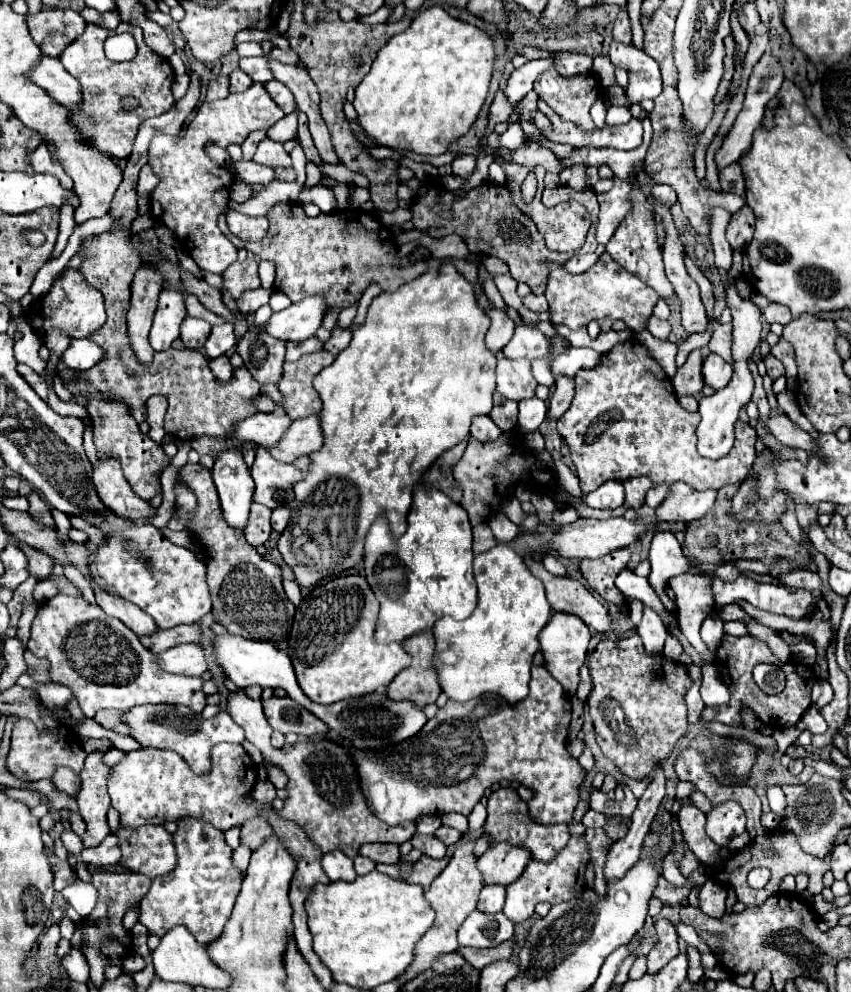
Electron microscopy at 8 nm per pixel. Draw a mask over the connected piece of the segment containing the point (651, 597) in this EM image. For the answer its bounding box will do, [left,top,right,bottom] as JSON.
[615,569,667,623]

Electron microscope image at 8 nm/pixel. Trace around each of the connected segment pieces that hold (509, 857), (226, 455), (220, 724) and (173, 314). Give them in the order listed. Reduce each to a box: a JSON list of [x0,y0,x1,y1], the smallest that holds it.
[[479,841,531,885],[211,451,255,531],[123,705,245,775],[149,289,185,351]]

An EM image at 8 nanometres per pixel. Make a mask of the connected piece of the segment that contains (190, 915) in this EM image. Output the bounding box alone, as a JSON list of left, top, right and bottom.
[139,817,245,943]

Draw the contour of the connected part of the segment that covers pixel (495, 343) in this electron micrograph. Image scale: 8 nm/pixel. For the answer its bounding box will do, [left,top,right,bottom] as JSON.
[487,307,515,353]

